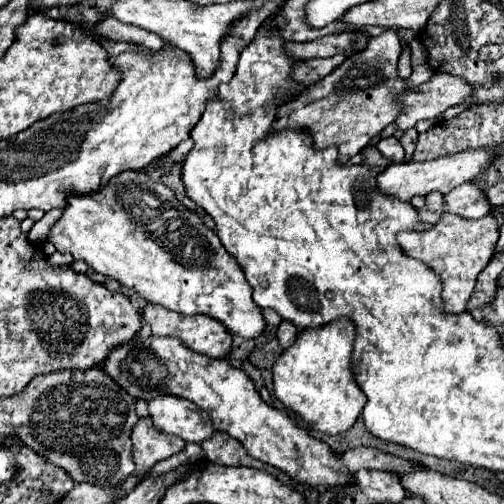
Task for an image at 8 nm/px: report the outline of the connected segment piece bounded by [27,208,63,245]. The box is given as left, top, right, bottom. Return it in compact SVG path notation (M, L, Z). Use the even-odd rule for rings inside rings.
M55 208L45 213L43 218L34 223L28 233L29 241L34 245L41 245L47 239L51 226L62 216L63 209Z

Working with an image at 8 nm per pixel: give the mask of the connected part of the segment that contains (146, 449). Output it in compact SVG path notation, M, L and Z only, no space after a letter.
M149 416L139 418L139 422L133 428L131 440L133 440L133 460L137 466L135 474L149 472L155 462L165 460L185 448L183 440L177 440L175 436L169 436L153 428Z

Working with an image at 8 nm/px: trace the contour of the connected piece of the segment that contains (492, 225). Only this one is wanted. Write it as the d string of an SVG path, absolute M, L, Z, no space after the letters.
M443 214L441 222L425 232L401 232L397 234L397 242L407 256L413 256L425 262L433 272L437 272L443 280L443 302L445 310L459 314L465 312L465 304L475 288L479 272L487 266L487 262L495 254L495 246L499 240L499 224L487 214L479 220L467 220L453 214Z

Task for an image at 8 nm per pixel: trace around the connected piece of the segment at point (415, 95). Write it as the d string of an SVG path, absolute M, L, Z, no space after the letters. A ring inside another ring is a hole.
M435 72L431 80L405 92L405 96L399 98L399 102L405 106L401 116L395 120L395 124L401 130L409 130L419 120L439 118L447 108L457 106L467 98L471 98L473 92L475 86L463 80L461 76Z

